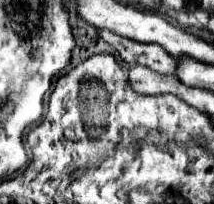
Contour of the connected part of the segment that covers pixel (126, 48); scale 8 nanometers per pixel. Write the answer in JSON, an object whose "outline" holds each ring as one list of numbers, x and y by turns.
{"outline":[[100,31,100,35,110,45,116,47,116,51,126,63,138,63,138,65,150,67,156,73,164,73,164,75,174,75,178,69,178,61,156,43,136,43,132,39,124,39,110,31]]}

